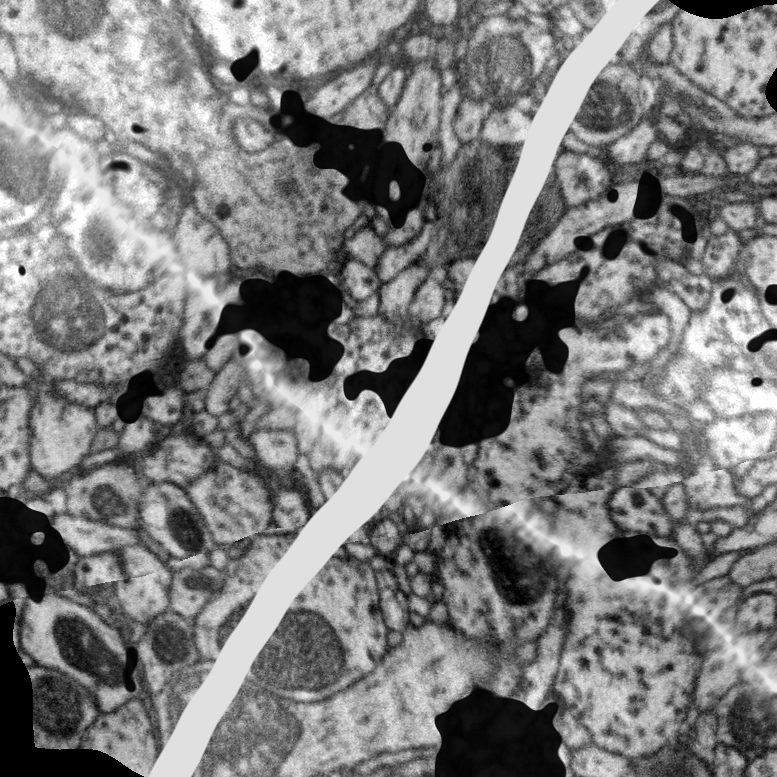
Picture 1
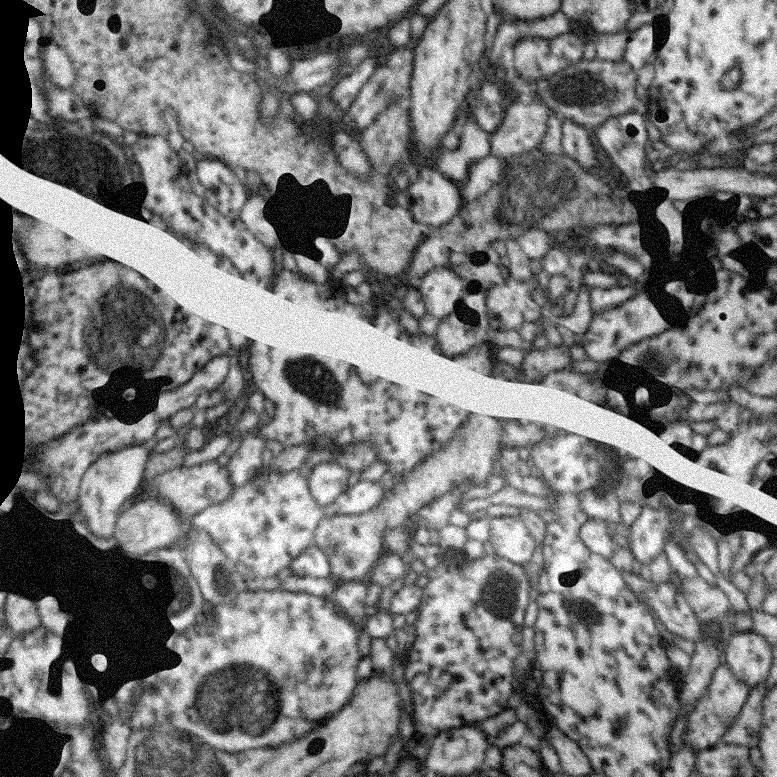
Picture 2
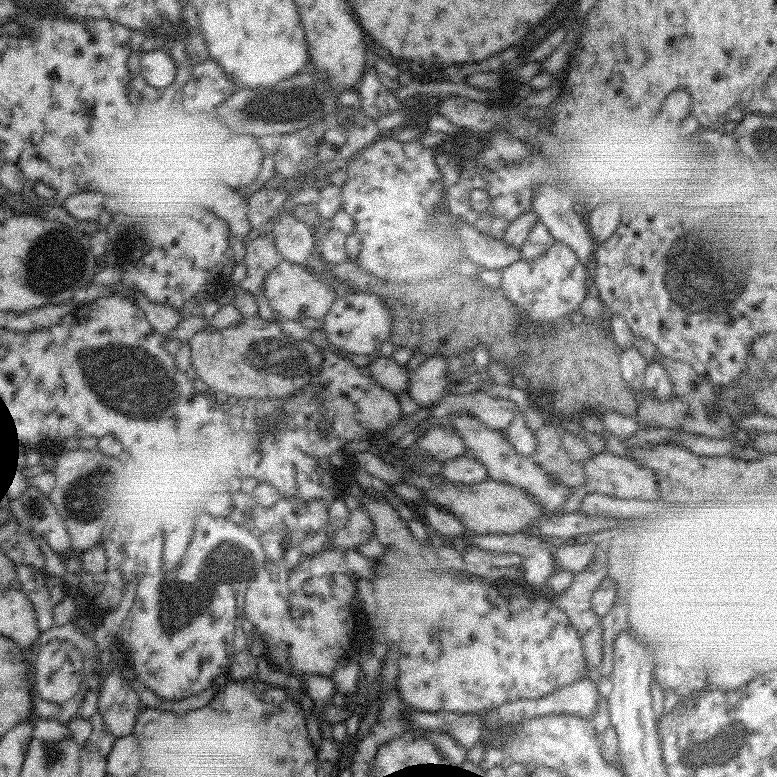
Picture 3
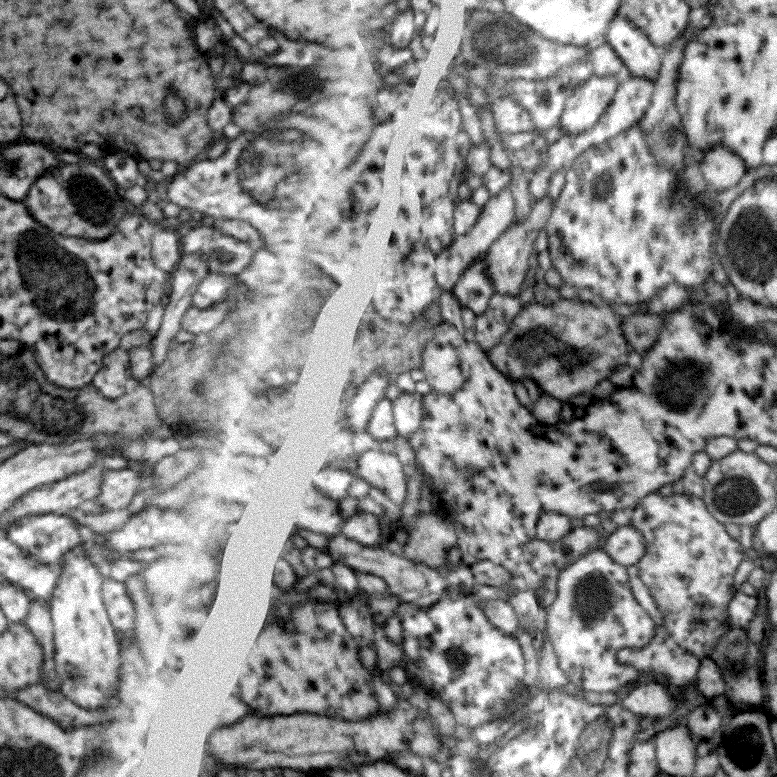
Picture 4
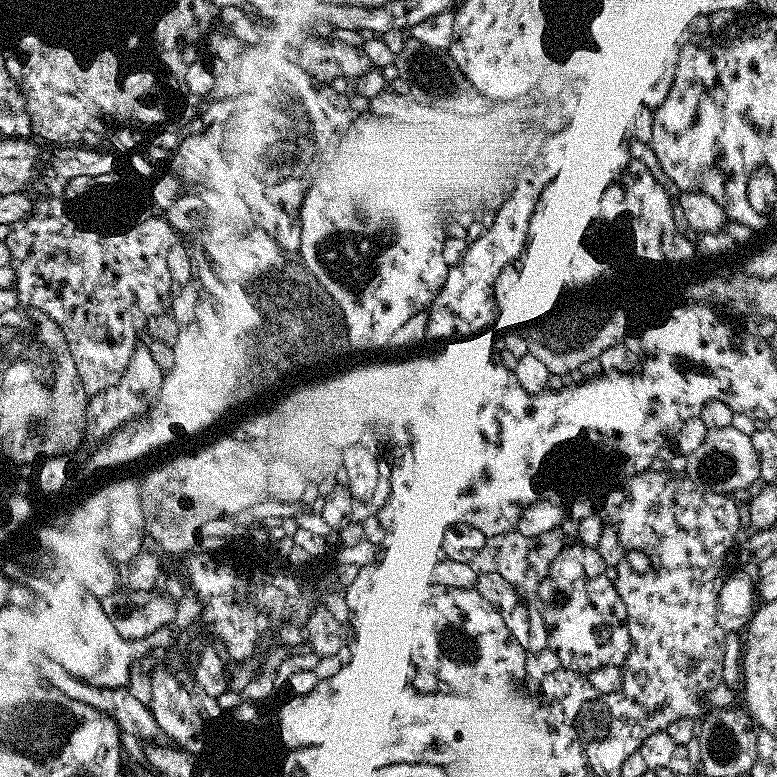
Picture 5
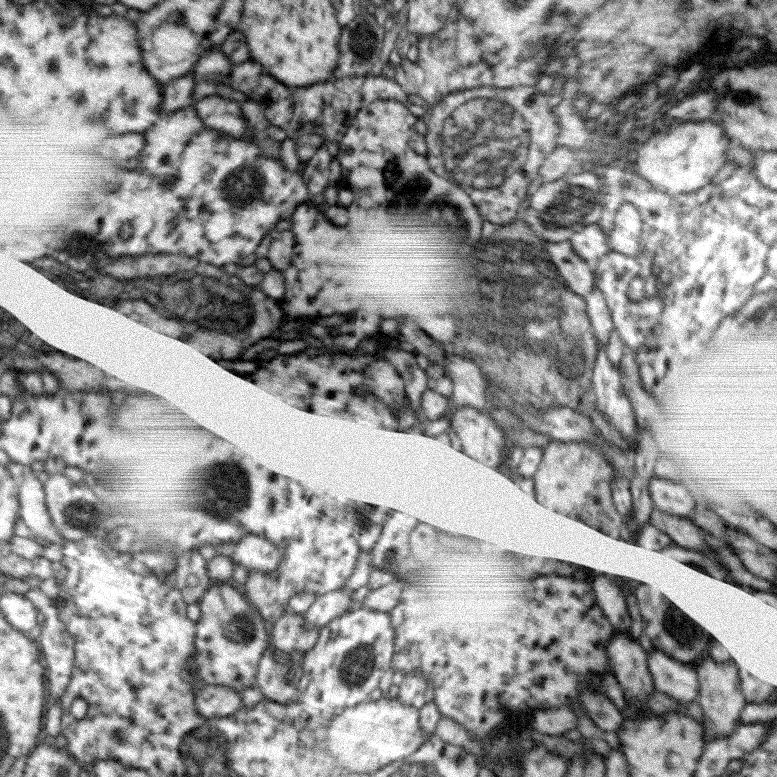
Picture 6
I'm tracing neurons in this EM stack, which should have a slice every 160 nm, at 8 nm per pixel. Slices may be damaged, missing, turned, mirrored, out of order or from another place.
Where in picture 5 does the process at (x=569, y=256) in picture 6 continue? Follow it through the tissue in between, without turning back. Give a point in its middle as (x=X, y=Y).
(x=246, y=259)

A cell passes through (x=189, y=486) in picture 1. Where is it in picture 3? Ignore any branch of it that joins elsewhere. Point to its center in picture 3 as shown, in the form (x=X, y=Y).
(x=486, y=446)

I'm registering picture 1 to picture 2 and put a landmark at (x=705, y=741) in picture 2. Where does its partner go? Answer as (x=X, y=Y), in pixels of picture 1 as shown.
(x=721, y=699)

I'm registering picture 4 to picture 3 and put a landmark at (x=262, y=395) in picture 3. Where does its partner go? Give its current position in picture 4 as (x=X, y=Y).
(x=526, y=399)

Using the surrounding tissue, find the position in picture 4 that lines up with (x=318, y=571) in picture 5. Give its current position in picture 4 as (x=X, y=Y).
(x=354, y=585)

